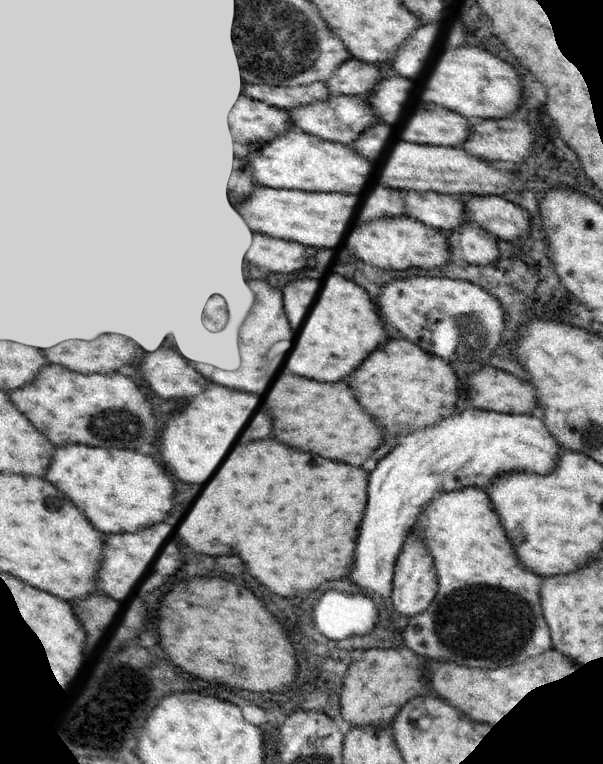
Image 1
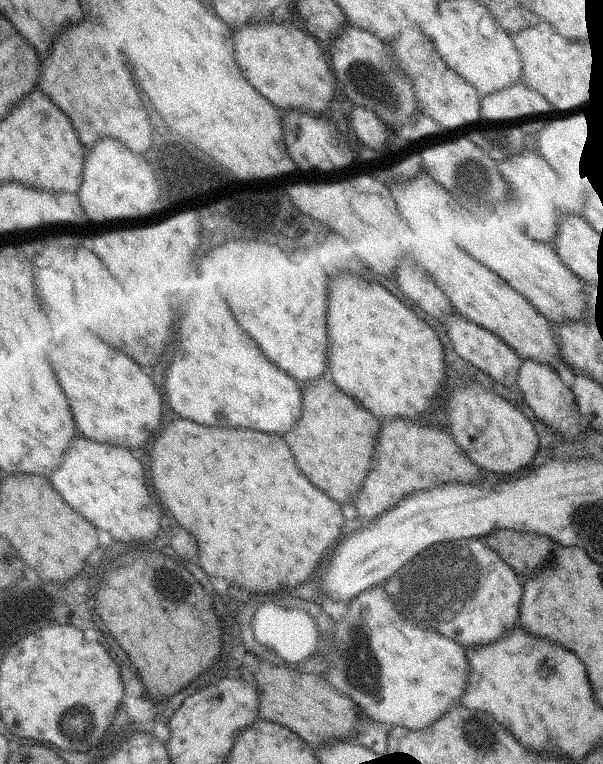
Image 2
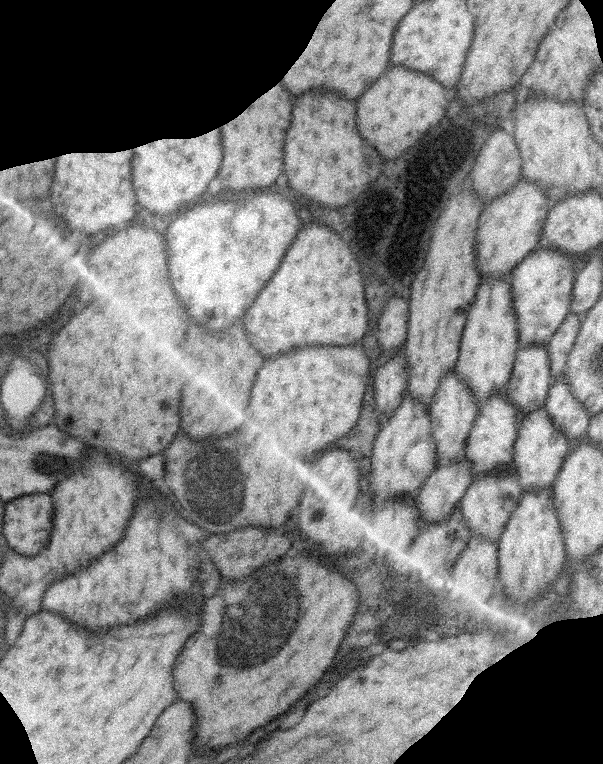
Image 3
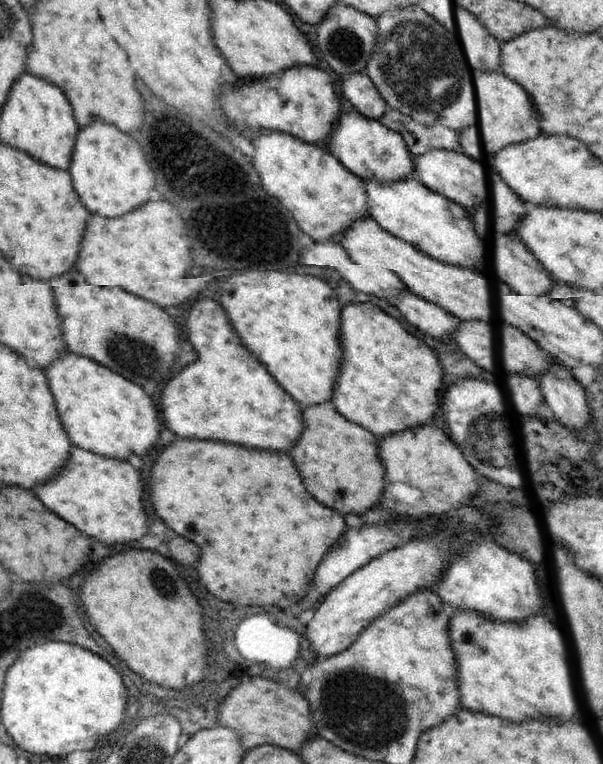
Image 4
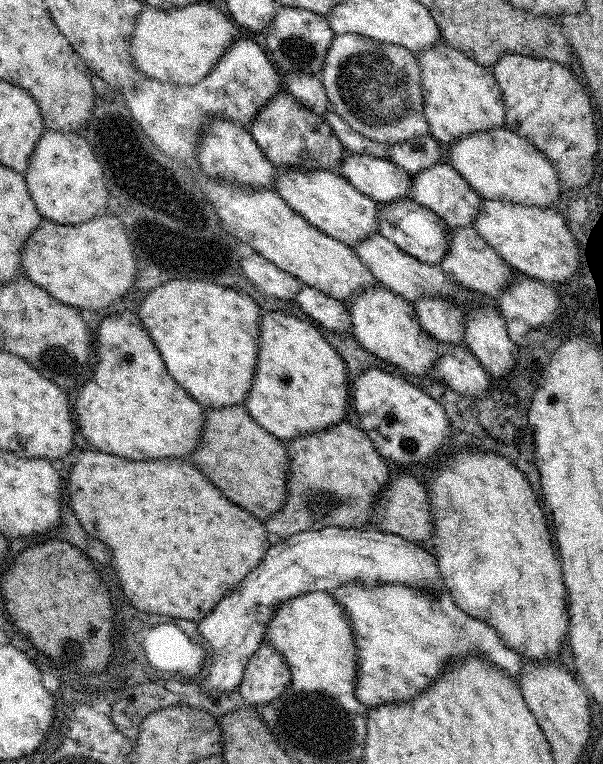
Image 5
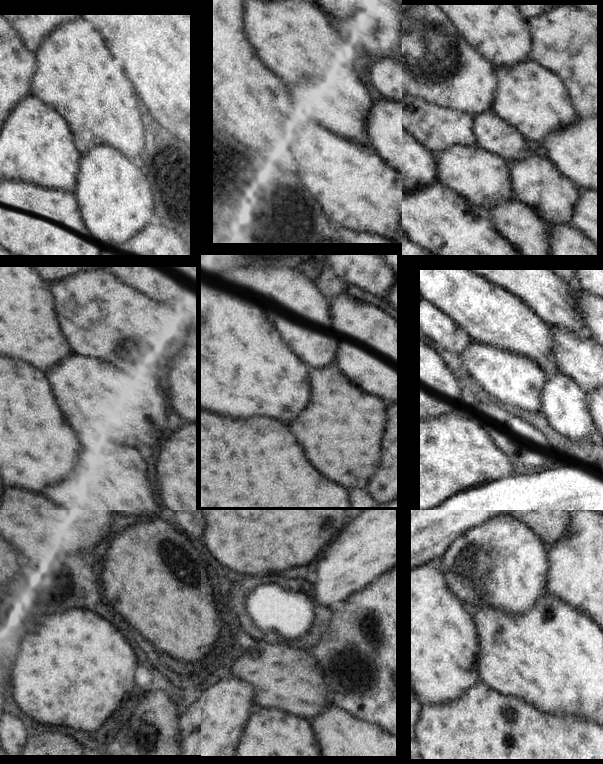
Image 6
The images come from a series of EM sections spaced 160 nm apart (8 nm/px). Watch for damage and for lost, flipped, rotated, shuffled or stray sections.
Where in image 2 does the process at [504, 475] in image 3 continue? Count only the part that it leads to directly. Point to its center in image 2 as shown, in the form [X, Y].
[590, 257]

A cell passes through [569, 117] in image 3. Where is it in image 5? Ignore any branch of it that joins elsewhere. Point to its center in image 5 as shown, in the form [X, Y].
[178, 47]

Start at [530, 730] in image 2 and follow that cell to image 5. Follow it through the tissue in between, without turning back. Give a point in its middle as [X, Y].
[404, 638]

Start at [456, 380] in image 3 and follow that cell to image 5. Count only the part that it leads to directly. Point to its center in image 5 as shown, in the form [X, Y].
[406, 276]

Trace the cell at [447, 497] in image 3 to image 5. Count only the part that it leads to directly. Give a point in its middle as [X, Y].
[445, 321]

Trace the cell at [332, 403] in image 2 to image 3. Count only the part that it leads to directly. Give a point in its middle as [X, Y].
[224, 366]

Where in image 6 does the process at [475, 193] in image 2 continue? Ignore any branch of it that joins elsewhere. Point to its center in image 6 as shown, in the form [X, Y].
[484, 179]

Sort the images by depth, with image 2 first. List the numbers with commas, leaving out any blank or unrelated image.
2, 6, 4, 1, 5, 3

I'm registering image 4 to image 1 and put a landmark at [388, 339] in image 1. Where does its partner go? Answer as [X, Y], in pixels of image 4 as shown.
[416, 407]

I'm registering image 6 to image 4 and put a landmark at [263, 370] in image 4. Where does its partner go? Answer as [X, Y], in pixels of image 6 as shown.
[253, 320]

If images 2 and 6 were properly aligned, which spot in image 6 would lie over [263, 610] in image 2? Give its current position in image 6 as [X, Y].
[284, 602]

